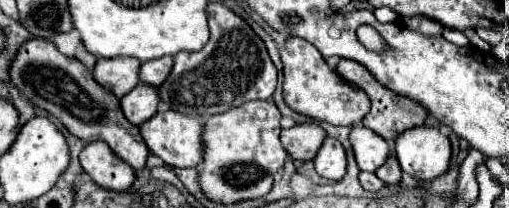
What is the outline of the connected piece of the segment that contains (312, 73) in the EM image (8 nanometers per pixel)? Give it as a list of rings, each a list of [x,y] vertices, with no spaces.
[[[287,38],[285,48],[281,50],[281,60],[285,76],[283,98],[293,110],[335,126],[353,126],[365,118],[371,106],[367,94],[363,94],[363,90],[357,86],[343,82],[343,78],[339,78],[339,74],[327,66],[315,46],[303,42],[303,38]]]

